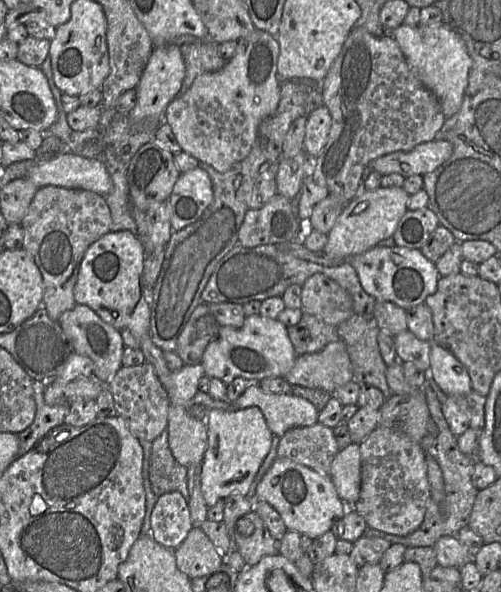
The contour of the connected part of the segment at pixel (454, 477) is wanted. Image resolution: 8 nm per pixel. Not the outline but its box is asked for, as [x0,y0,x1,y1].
[364,382,478,547]

